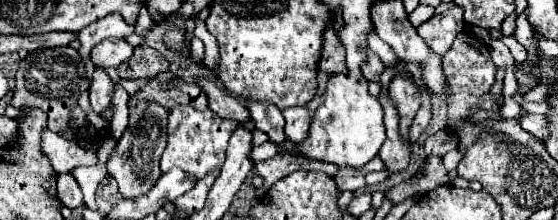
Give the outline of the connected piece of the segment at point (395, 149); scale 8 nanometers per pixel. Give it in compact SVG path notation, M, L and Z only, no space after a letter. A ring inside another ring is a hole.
M381 91L377 99L385 111L385 131L387 131L387 139L379 149L379 157L383 159L389 173L405 171L411 159L411 143L403 139L399 133L399 113L387 91Z

